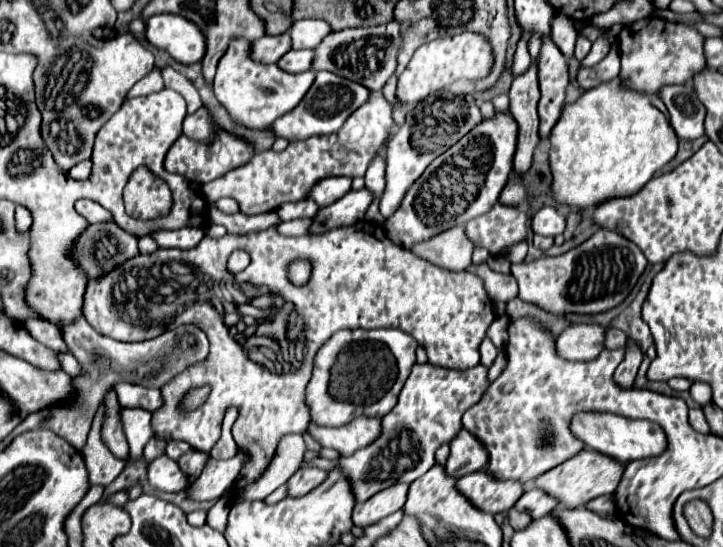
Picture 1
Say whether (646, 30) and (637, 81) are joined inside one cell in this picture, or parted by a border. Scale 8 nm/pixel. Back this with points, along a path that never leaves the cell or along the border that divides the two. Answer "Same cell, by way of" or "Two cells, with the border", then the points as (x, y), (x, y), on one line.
Same cell, by way of (644, 75)

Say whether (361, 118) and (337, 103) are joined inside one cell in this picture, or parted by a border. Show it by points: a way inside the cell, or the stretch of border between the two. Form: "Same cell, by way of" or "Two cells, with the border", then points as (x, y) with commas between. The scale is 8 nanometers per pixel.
Two cells, with the border (290, 141), (306, 140), (311, 138), (311, 136), (337, 133), (343, 127), (347, 118), (359, 106), (367, 103), (372, 93)

